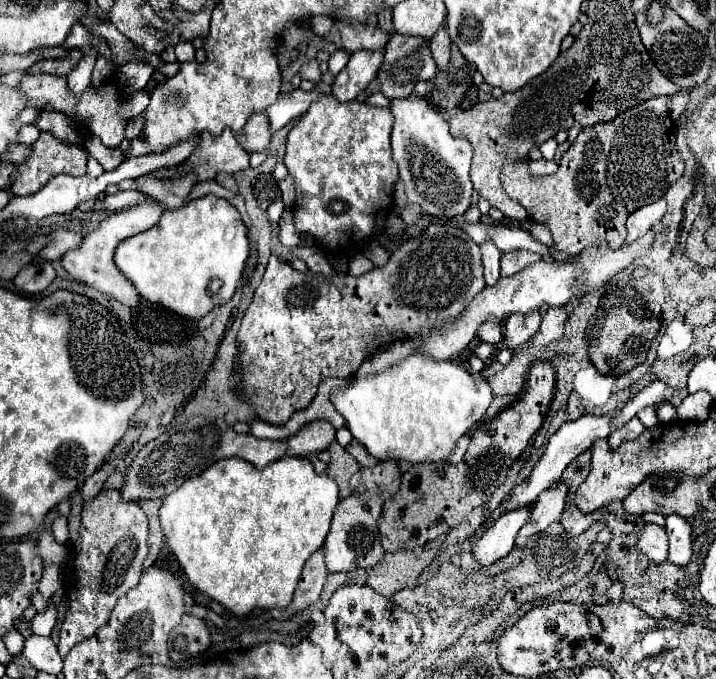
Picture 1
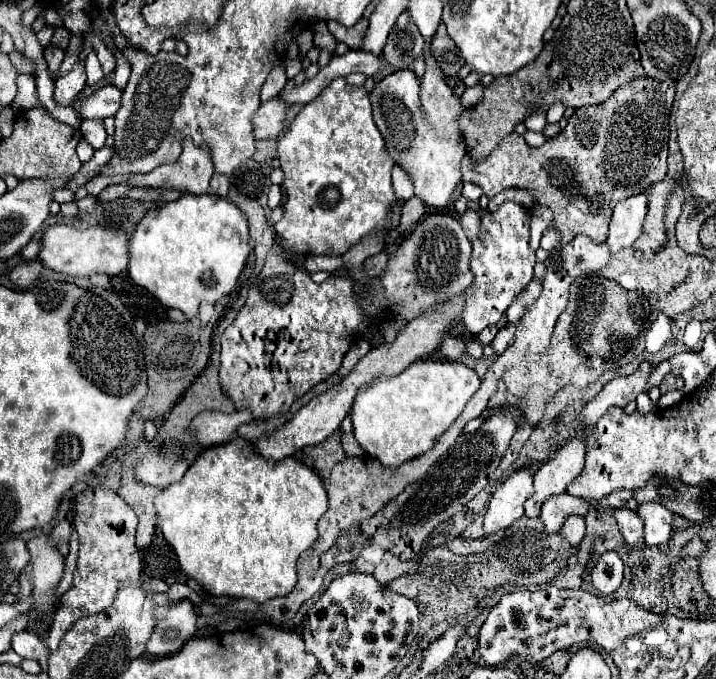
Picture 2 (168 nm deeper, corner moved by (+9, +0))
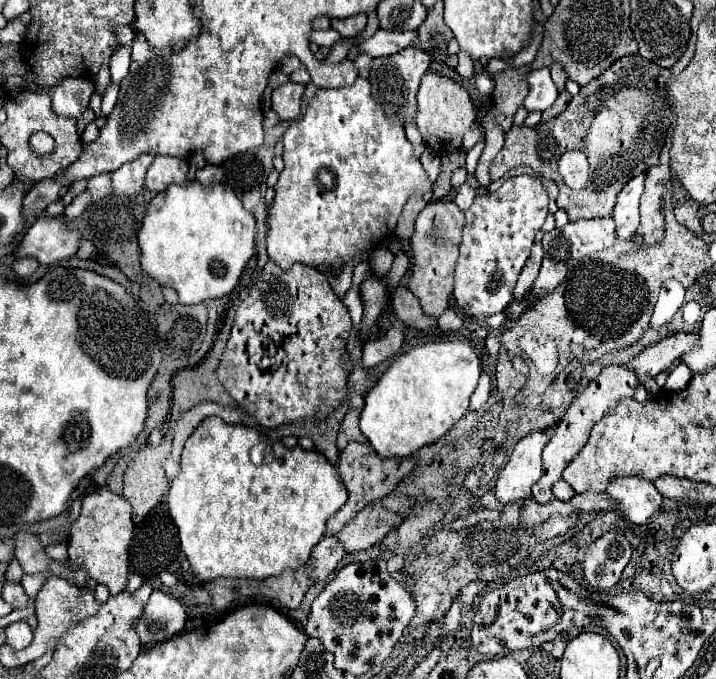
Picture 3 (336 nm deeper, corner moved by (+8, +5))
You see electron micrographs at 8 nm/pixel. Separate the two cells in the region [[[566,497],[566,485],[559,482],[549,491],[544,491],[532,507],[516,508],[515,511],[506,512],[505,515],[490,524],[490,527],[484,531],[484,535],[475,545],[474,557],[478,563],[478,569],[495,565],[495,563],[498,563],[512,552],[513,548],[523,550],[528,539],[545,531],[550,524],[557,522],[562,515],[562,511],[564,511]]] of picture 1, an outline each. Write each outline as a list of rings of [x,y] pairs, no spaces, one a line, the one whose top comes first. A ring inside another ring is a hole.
[[[557,483],[549,491],[544,491],[536,504],[532,506],[530,518],[522,526],[515,539],[515,548],[523,550],[528,539],[545,531],[550,524],[557,522],[566,505],[567,488],[564,483]]]
[[[532,507],[516,508],[490,524],[475,545],[474,557],[478,569],[491,567],[512,552],[515,539],[530,518],[531,511]]]

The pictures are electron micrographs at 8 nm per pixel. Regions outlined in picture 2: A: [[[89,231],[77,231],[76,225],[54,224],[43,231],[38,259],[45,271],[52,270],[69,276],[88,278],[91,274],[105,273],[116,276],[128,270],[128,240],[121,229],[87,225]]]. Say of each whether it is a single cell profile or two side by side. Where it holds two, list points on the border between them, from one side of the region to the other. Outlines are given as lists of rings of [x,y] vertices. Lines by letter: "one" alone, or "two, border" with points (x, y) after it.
A: one

